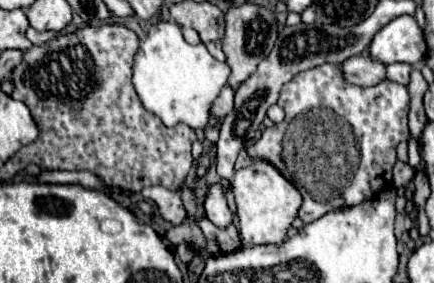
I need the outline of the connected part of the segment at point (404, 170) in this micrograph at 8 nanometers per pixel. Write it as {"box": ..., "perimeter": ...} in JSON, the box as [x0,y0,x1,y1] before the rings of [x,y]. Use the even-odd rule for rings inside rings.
{"box":[393,161,415,187],"perimeter":[[[397,161],[395,167],[393,167],[393,185],[395,187],[403,187],[407,181],[413,179],[413,175],[415,175],[415,171],[407,163]]]}

